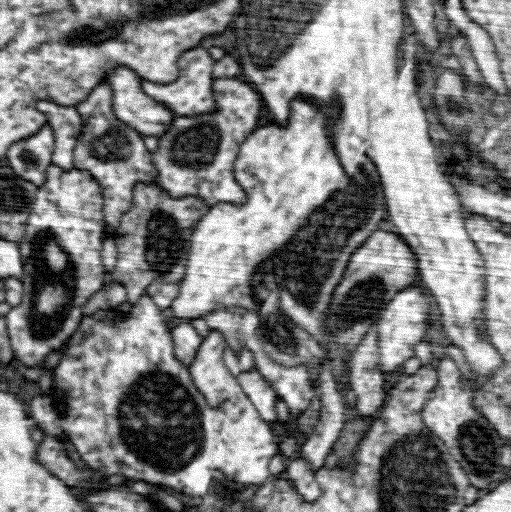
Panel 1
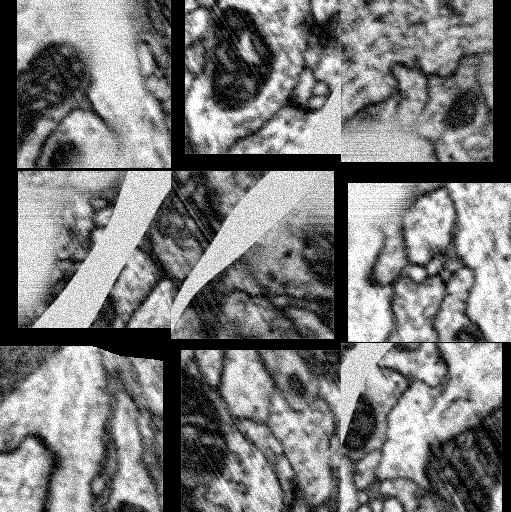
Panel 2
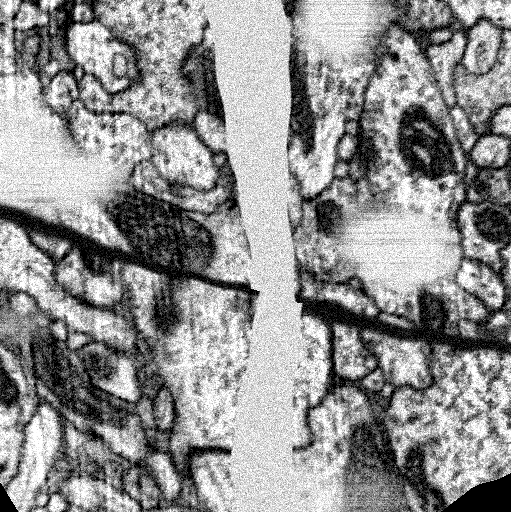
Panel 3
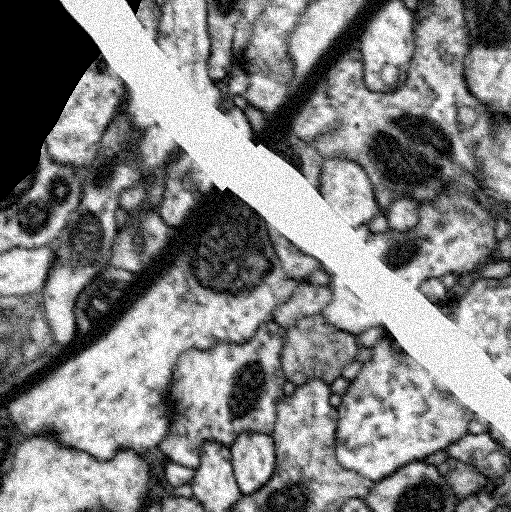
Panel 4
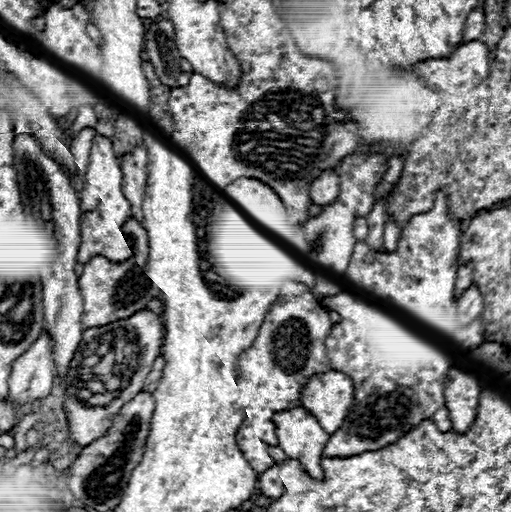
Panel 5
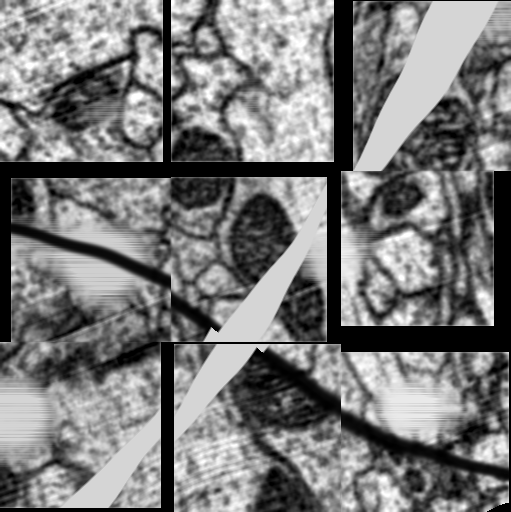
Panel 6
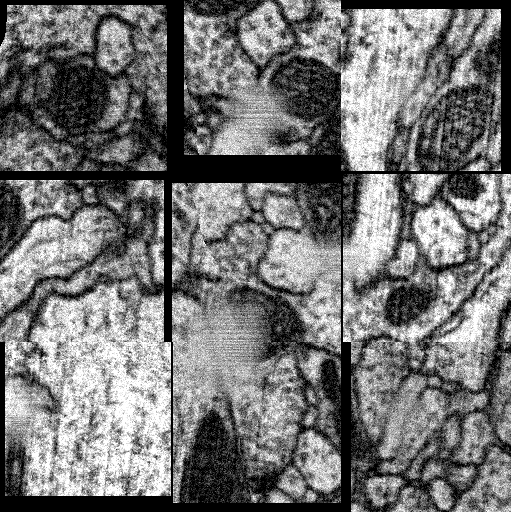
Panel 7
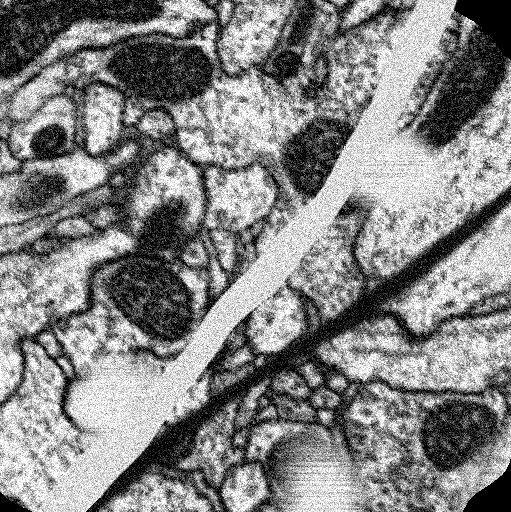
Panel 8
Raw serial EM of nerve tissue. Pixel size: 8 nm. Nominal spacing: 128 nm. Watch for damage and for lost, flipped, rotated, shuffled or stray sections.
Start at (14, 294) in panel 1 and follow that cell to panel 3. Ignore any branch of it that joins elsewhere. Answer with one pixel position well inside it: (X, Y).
(467, 137)

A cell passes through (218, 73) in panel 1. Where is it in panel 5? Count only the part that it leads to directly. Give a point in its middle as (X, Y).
(272, 484)

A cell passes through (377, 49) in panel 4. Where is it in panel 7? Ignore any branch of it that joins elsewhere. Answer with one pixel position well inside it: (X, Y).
(324, 469)

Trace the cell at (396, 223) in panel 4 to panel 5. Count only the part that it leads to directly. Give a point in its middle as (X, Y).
(323, 189)

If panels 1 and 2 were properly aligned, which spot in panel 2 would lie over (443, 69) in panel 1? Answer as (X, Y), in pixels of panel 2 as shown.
(126, 479)

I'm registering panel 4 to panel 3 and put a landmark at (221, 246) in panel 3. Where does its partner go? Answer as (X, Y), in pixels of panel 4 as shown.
(267, 289)

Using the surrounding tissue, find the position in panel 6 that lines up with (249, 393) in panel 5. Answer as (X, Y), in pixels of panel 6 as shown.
(215, 100)

